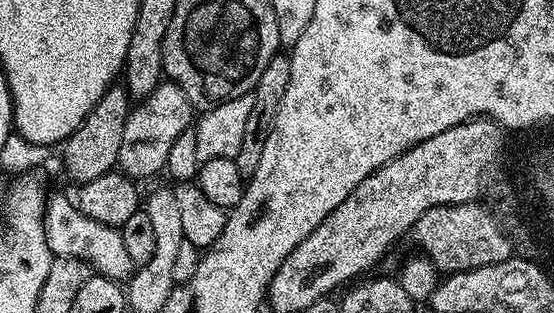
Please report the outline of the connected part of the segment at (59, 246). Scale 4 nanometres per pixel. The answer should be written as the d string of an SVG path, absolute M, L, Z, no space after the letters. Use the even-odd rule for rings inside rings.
M67 196L47 198L44 206L44 234L55 256L82 259L99 276L123 282L131 278L134 272L121 230L115 225L98 223L98 219L90 219L90 215L82 215L82 211L78 211L78 207Z

